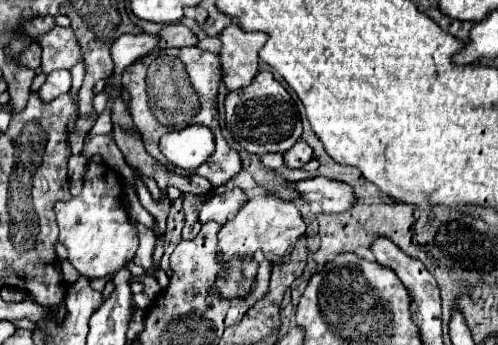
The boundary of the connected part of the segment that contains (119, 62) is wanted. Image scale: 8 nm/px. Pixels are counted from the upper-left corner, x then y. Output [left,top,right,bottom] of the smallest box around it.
[111,33,155,91]

